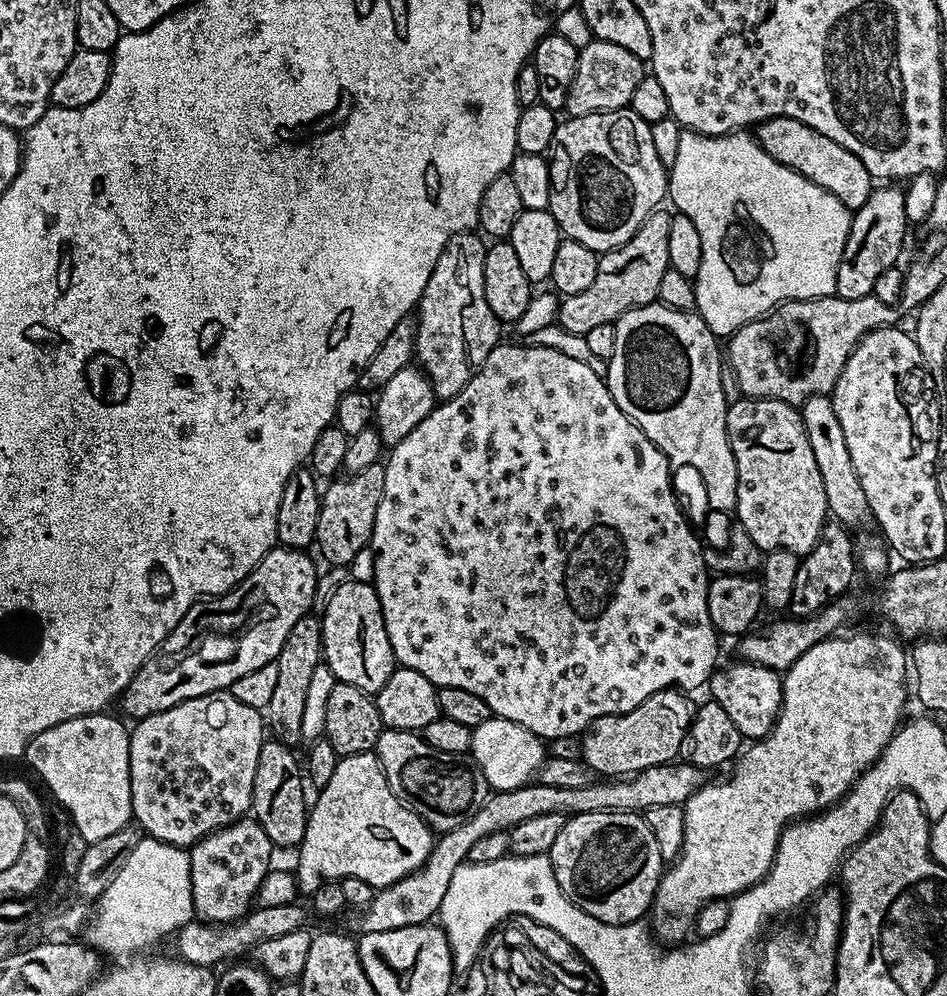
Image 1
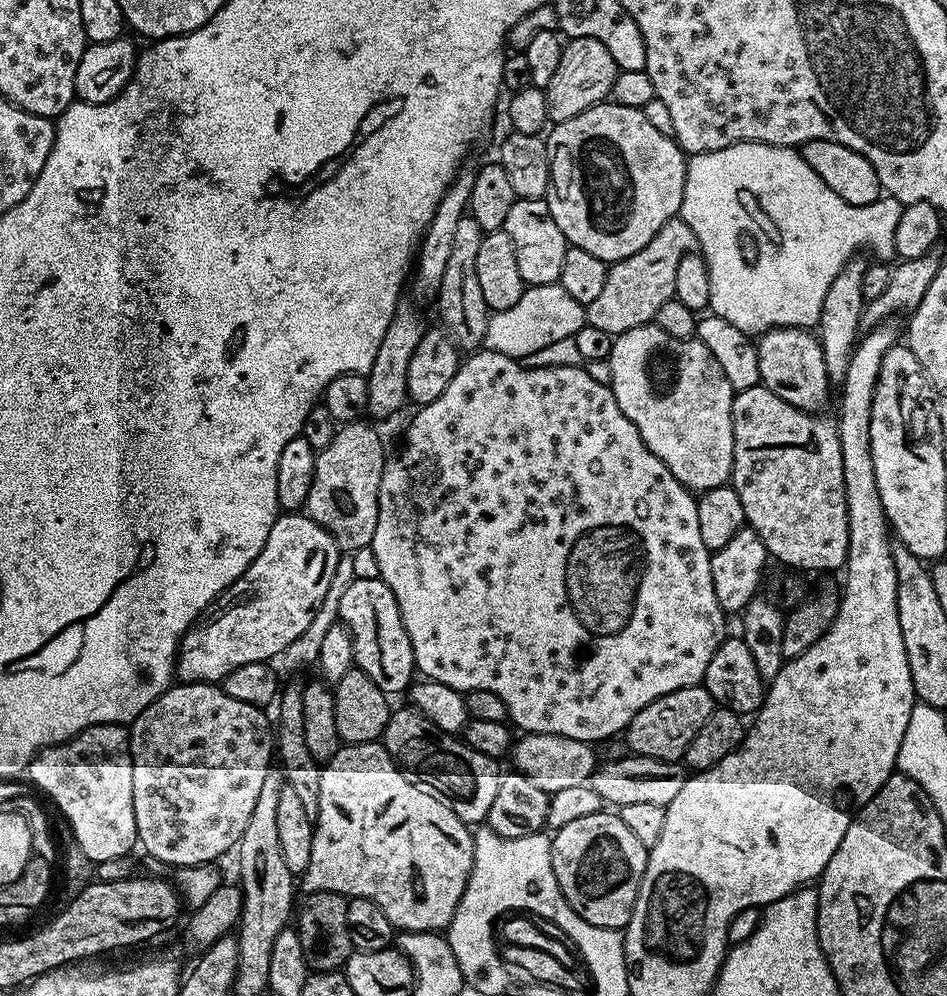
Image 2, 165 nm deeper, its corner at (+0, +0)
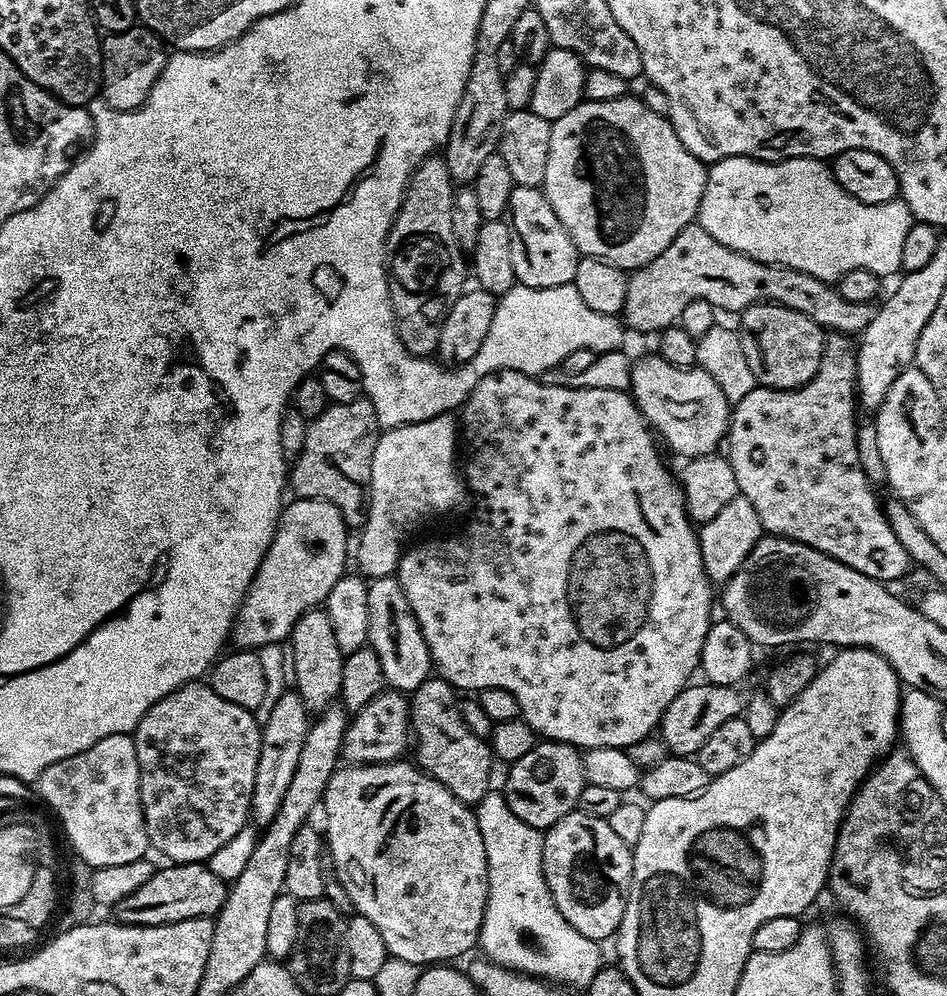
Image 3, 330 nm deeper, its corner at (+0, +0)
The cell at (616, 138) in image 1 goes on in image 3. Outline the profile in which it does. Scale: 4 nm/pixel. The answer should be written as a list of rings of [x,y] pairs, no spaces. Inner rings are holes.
[[[629,94],[610,102],[584,100],[578,106],[574,106],[570,114],[562,114],[562,118],[553,120],[550,130],[550,154],[546,158],[546,178],[542,185],[544,197],[550,202],[554,214],[558,214],[562,226],[566,226],[570,238],[576,243],[577,252],[585,256],[597,256],[600,260],[625,270],[641,268],[646,266],[646,262],[658,258],[658,254],[662,254],[662,250],[666,250],[666,246],[670,246],[670,242],[678,238],[680,231],[697,219],[702,194],[706,190],[708,181],[708,168],[705,161],[699,160],[697,156],[690,154],[690,150],[686,150],[686,146],[682,146],[671,119],[668,116],[659,116],[640,98],[636,96],[634,98],[634,96]]]

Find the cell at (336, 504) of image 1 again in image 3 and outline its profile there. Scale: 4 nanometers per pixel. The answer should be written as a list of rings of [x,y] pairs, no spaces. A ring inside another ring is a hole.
[[[371,400],[329,403],[327,410],[310,421],[306,442],[290,464],[290,488],[301,500],[325,500],[342,514],[352,530],[363,529],[370,502],[370,462],[382,429]]]

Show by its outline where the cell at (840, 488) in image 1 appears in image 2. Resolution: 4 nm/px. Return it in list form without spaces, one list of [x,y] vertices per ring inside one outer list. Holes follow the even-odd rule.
[[[802,328],[768,329],[756,344],[757,366],[764,387],[778,394],[782,402],[790,402],[790,406],[803,412],[820,414],[828,404],[830,377],[824,357],[825,345],[812,335],[811,331]]]

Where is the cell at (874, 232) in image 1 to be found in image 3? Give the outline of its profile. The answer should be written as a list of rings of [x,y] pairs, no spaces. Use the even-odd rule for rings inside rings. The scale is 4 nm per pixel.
[[[828,332],[824,356],[810,382],[800,388],[754,387],[734,404],[726,437],[726,455],[734,466],[740,495],[746,497],[758,513],[765,533],[785,536],[810,546],[854,570],[881,582],[893,582],[910,569],[902,542],[894,538],[890,522],[886,522],[881,501],[876,501],[874,486],[866,478],[858,462],[856,429],[856,350],[851,335]]]

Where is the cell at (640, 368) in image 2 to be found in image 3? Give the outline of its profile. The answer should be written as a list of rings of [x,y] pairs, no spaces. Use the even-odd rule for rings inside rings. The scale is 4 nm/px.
[[[659,354],[644,356],[637,359],[632,365],[632,386],[630,395],[636,401],[638,410],[648,422],[648,427],[661,441],[665,440],[680,458],[694,456],[710,456],[721,447],[722,441],[728,435],[730,423],[730,403],[721,386],[714,380],[710,373],[702,367],[683,368],[666,362]]]

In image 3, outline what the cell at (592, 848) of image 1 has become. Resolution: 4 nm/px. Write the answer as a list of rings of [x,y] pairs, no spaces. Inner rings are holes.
[[[579,810],[547,828],[543,838],[542,874],[562,918],[586,938],[611,941],[620,930],[632,889],[632,848],[610,830],[607,820]]]

